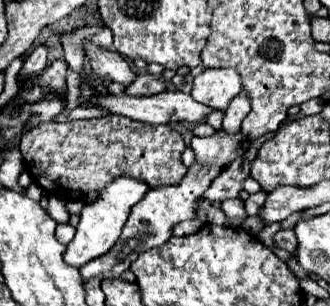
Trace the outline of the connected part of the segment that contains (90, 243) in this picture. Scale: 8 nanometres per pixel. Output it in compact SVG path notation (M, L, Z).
M119 177L103 193L99 193L97 201L85 203L85 209L81 211L81 221L77 225L77 233L75 233L73 241L67 245L67 249L63 253L63 261L73 265L73 267L83 267L85 263L89 263L89 261L105 255L107 251L111 251L111 247L115 245L115 241L121 235L121 229L129 217L131 207L137 201L141 201L147 191L149 191L149 187L137 179Z

